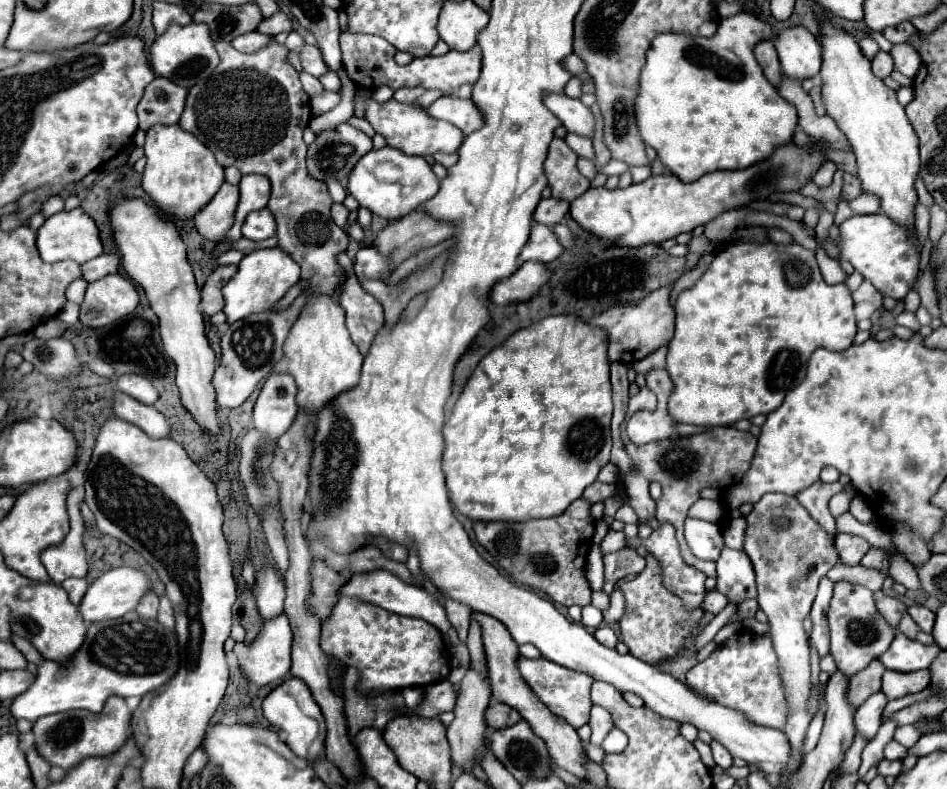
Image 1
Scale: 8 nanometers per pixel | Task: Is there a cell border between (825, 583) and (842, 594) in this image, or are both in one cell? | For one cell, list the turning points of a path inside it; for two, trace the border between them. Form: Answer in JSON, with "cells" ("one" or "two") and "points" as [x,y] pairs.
{"cells":"two","points":[[830,654],[830,629],[828,626],[826,612],[833,594],[834,582]]}

